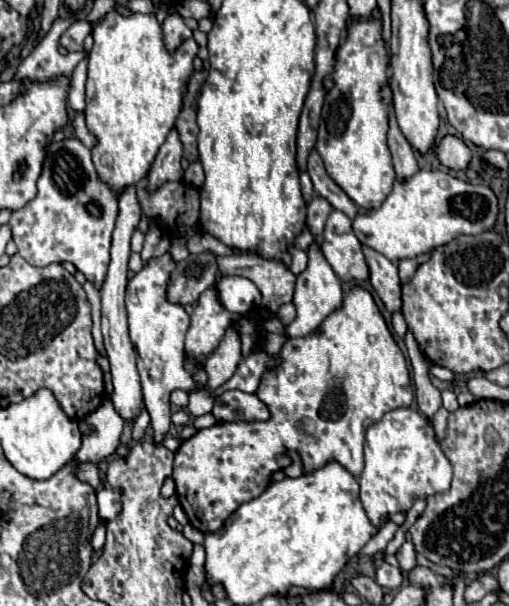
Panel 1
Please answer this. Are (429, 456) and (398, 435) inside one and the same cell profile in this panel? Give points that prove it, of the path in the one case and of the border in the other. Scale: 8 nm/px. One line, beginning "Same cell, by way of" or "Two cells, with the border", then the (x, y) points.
Same cell, by way of (414, 442)

